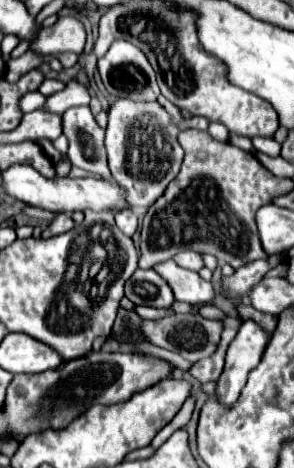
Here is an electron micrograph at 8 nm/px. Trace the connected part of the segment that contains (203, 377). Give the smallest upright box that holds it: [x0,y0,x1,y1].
[188,326,236,384]

